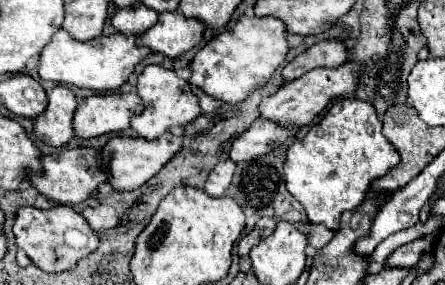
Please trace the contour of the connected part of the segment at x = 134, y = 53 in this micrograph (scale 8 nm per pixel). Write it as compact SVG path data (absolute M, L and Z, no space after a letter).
M60 29L50 43L42 49L38 59L38 75L48 81L56 81L60 85L76 85L82 89L94 89L94 91L114 91L118 89L128 75L134 71L134 67L152 53L146 47L136 47L136 37L114 33L110 37L96 37L86 43L72 39L64 29Z

